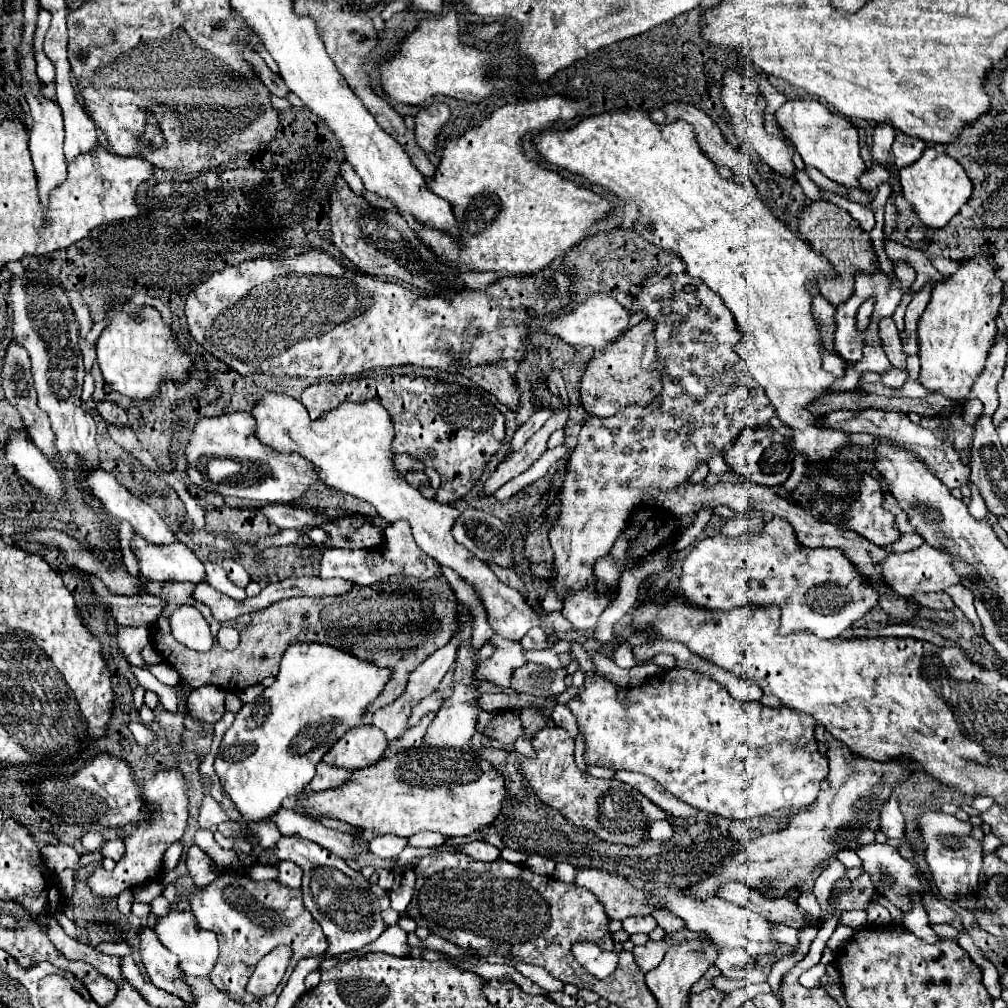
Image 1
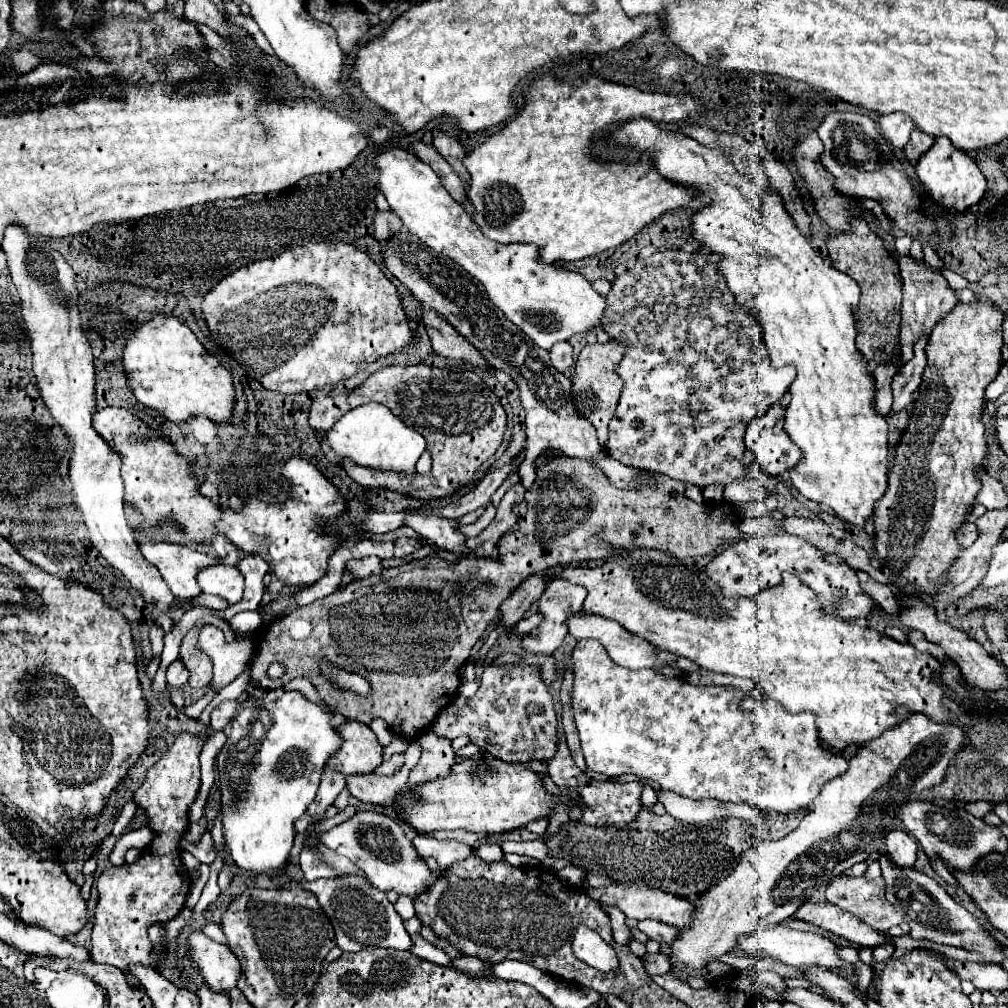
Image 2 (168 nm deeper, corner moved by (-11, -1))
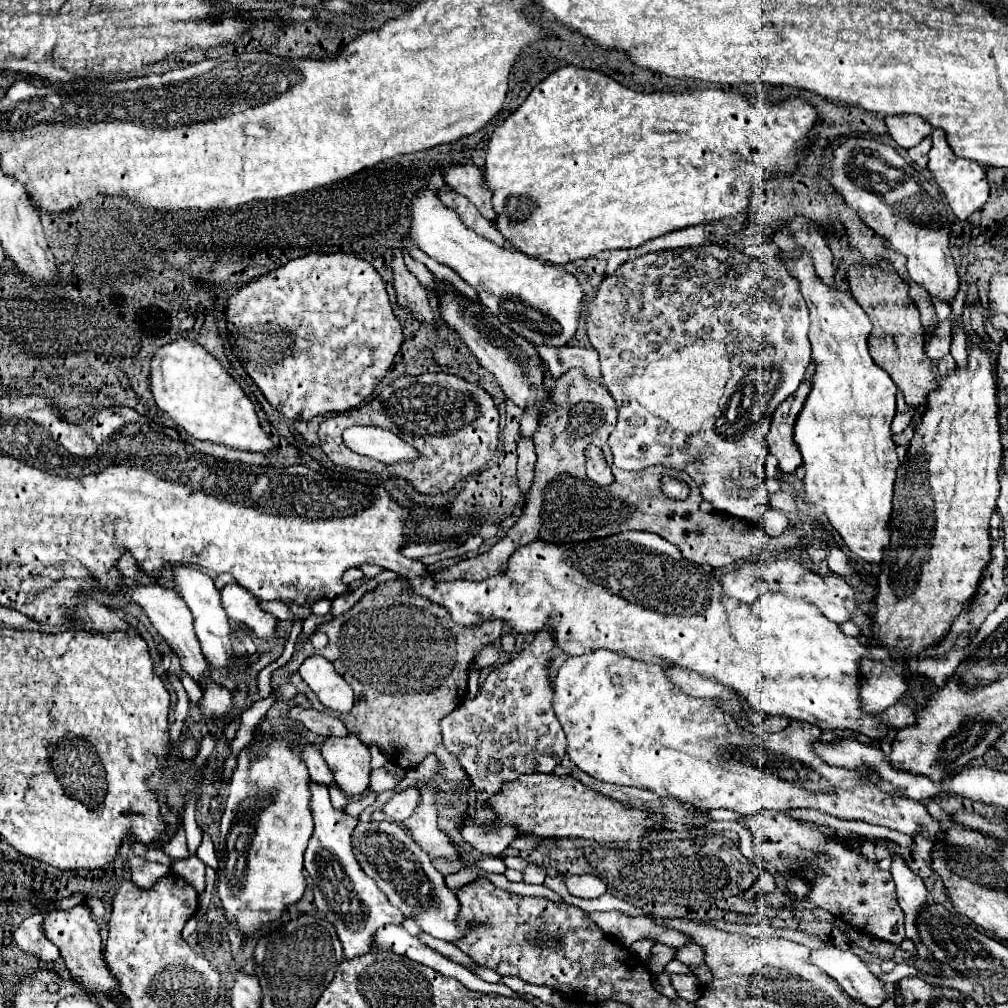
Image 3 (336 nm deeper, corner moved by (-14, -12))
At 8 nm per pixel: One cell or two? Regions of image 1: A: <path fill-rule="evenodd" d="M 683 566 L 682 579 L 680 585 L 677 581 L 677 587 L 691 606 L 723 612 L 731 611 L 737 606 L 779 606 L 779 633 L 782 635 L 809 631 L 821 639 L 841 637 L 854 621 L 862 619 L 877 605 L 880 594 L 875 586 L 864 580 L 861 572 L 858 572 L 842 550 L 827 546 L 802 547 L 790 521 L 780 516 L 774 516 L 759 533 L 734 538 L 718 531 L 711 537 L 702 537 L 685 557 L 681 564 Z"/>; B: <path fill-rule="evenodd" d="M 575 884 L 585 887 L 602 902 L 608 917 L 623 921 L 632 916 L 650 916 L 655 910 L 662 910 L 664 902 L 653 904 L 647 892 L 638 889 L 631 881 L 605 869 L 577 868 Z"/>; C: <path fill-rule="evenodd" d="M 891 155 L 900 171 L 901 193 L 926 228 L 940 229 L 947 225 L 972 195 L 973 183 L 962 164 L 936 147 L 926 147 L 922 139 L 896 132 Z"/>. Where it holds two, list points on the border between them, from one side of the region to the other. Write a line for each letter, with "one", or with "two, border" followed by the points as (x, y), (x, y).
A: one
B: one
C: two, border (926, 147), (915, 161), (899, 169)

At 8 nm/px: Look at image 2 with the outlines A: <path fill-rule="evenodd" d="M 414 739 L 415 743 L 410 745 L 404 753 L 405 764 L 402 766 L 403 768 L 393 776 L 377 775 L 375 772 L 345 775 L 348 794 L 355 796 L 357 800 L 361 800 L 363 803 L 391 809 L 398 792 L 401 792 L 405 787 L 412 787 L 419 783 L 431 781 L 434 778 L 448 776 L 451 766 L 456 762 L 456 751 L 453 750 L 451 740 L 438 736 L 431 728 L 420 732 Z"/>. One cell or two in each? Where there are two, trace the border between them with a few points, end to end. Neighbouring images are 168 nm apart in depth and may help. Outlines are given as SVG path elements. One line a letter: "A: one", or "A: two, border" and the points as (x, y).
A: two, border (415, 743), (419, 746), (420, 754), (417, 763), (407, 774), (408, 786)

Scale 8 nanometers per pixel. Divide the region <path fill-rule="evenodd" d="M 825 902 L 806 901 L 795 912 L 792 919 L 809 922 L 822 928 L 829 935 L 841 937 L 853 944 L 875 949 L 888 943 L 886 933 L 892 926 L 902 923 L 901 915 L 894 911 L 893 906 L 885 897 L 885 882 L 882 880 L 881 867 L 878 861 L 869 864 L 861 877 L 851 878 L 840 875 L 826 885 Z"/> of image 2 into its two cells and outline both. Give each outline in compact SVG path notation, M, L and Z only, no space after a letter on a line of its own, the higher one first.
M878 861L869 864L867 871L861 877L851 878L840 875L833 879L832 883L826 885L825 897L829 903L834 904L841 911L850 912L862 923L874 930L881 931L881 933L886 934L892 926L902 923L901 915L898 915L886 900L885 882L882 880L882 871Z
M806 901L801 904L792 919L809 922L822 928L829 935L844 938L853 944L870 949L889 942L884 933L868 927L850 912L841 911L828 901Z

